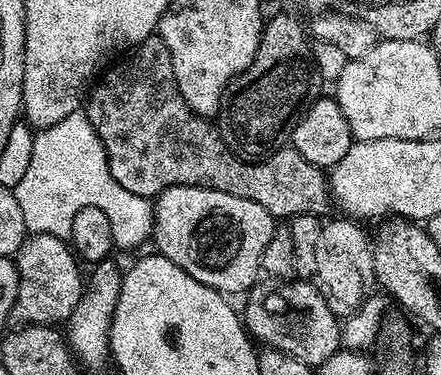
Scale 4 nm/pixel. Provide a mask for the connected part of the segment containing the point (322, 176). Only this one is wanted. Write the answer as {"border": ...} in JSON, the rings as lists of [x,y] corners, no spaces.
{"border":[[[157,34],[140,42],[137,48],[101,73],[100,79],[91,87],[84,101],[84,111],[88,122],[92,122],[92,130],[96,130],[104,146],[112,178],[116,178],[116,182],[120,182],[120,186],[132,194],[157,198],[172,186],[224,190],[224,194],[236,194],[236,198],[248,198],[248,202],[264,206],[264,210],[268,210],[268,214],[275,218],[322,218],[332,208],[327,173],[304,159],[293,146],[283,146],[277,152],[271,152],[269,156],[253,162],[229,151],[222,143],[217,127],[207,117],[197,116],[188,102],[184,102],[176,86],[176,74],[172,74],[172,54],[168,54],[168,46],[164,46],[161,36]]]}

